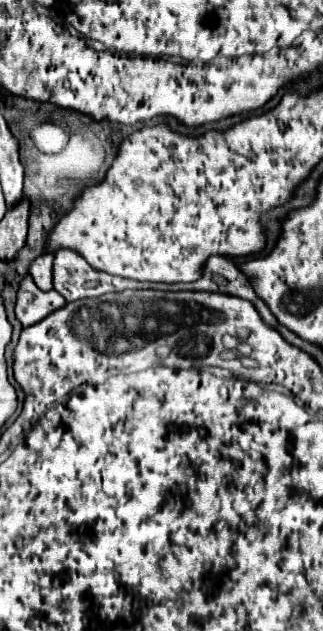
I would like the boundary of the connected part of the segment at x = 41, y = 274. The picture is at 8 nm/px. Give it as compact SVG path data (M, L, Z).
M42 253L30 267L30 275L42 291L52 289L52 263L54 263L54 255L52 253Z

